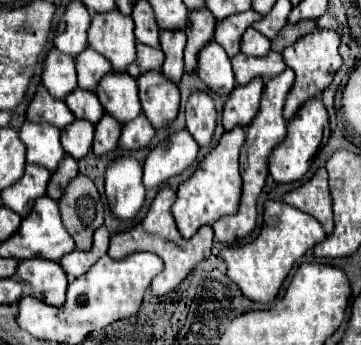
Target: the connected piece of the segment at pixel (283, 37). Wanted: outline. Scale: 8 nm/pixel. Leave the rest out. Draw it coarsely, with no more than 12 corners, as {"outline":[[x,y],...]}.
{"outline":[[314,21],[286,23],[272,39],[272,51],[282,53],[302,35],[316,31]]}

